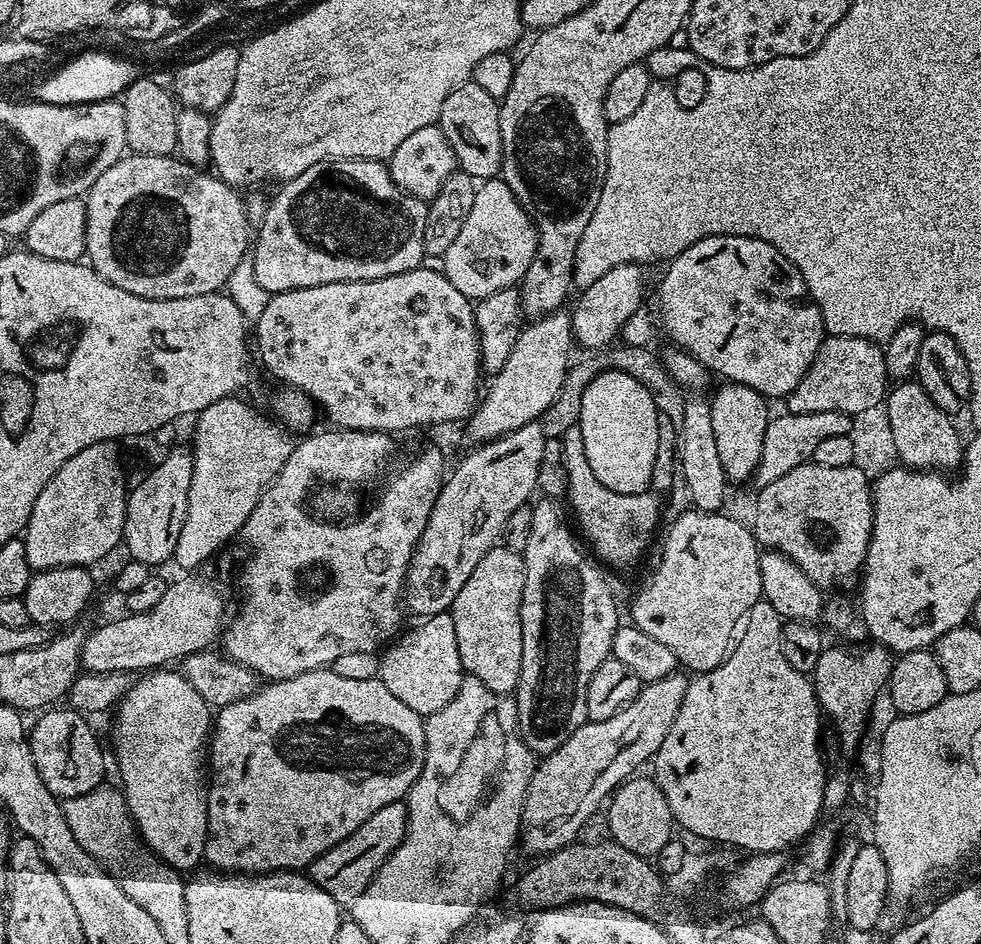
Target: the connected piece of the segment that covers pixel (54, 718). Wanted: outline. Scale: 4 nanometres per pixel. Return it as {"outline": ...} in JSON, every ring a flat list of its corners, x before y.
{"outline":[[52,706,41,711,36,718,36,725,33,728,31,725,27,733,28,748,32,751,32,761,46,790,50,790,50,794,63,802,90,794,90,790,101,787,104,752,88,725,89,717,69,706]]}

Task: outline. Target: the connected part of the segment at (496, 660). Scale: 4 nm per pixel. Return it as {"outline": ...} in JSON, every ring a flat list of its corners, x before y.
{"outline":[[503,546,492,548,474,566,466,586,458,590,450,609,454,618,454,634,458,634,458,654,465,673,490,690,515,693,522,666,522,590,524,589,524,557]]}

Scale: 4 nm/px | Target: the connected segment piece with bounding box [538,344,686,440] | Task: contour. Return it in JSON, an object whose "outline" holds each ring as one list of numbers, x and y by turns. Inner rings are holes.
{"outline":[[618,344,589,355,592,357,586,358,578,364,573,363,568,371,564,373,562,387,558,390,554,402,547,407,538,421,545,439,561,439,566,430,577,425,581,414,582,396,585,394,586,386,593,381,598,373,609,370,620,371,630,374,632,378,637,378,638,382,641,382,651,391,651,397,654,398,656,409,658,409,661,416,670,418,670,422,678,426,682,422,682,413,686,411,685,389,674,382,674,378,664,369,663,359,658,354,656,356,652,350,647,345,636,347,628,344]]}

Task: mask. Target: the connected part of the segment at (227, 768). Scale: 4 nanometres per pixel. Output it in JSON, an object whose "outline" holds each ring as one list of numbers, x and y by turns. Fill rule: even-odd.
{"outline":[[319,668,306,674,298,674,289,680,274,680,265,683,241,700,230,702,215,713,210,729,210,779,206,784,208,798,208,837,204,847,204,860,212,863,213,869,224,874,263,874,266,872,291,872,307,869,330,846,338,846,342,838,350,838,370,814,407,797,424,765,426,754,425,717,418,715,406,702,394,698,379,678,366,682,341,678,331,668]]}

